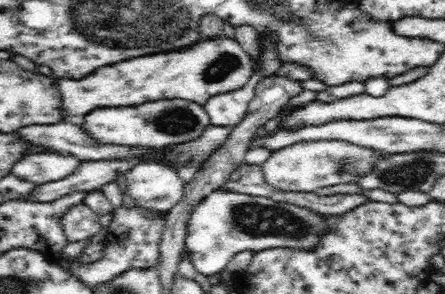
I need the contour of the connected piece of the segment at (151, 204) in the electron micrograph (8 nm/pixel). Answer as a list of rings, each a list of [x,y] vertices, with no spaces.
[[[155,162],[138,164],[125,177],[128,202],[152,211],[168,212],[185,187],[176,170]]]

